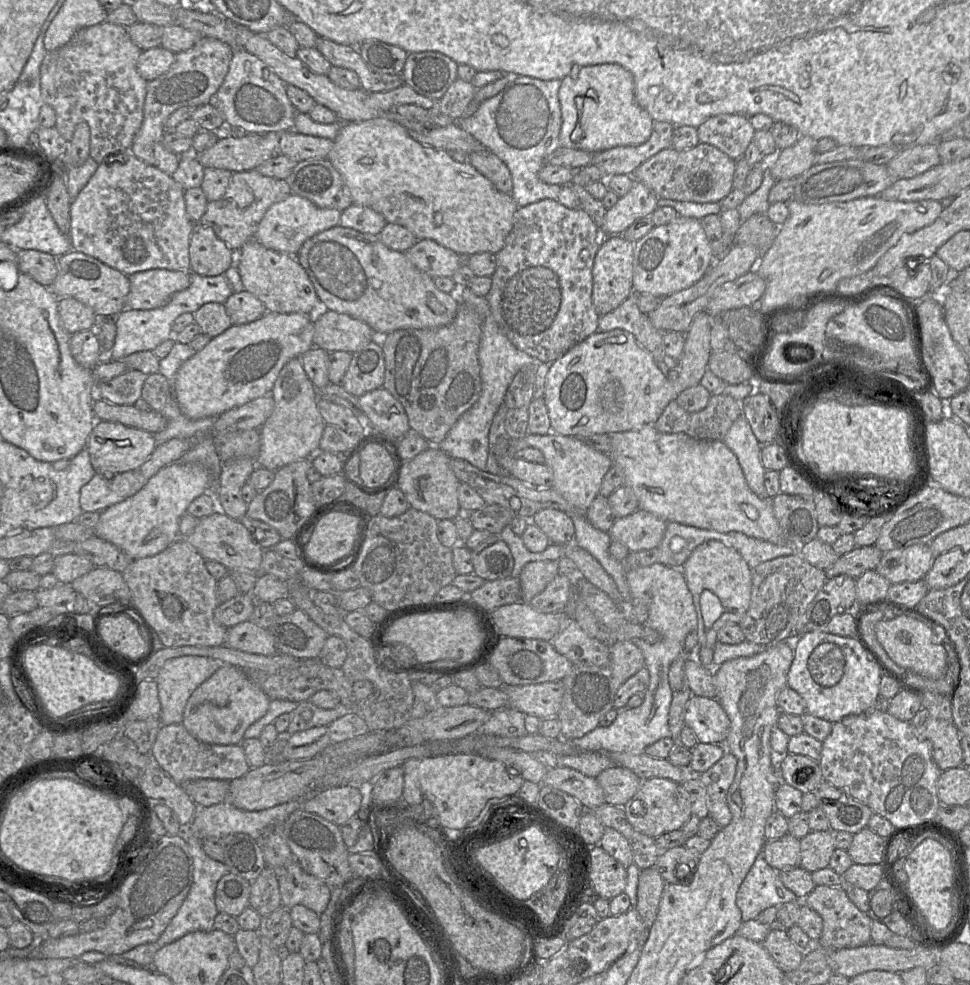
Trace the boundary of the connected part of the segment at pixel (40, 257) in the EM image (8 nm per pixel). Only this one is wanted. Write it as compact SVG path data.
M37 250L18 251L18 267L39 284L50 287L58 275L56 257Z

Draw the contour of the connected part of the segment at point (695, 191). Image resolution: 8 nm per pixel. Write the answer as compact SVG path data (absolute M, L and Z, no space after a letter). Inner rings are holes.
M699 142L689 150L678 151L672 147L660 150L632 173L634 180L640 181L658 199L711 203L720 202L733 189L736 162L717 147Z

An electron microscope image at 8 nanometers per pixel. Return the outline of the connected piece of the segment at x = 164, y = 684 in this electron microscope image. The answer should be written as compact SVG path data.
M183 655L168 659L155 679L161 704L162 725L182 723L187 700L222 663L213 658Z

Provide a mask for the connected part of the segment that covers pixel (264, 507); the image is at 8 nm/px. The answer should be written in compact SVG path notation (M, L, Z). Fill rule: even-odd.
M305 458L277 469L271 484L258 492L247 504L246 517L269 524L279 532L282 539L291 539L296 529L311 514L315 506L311 483L307 478L307 471L310 467L313 467L311 458Z

